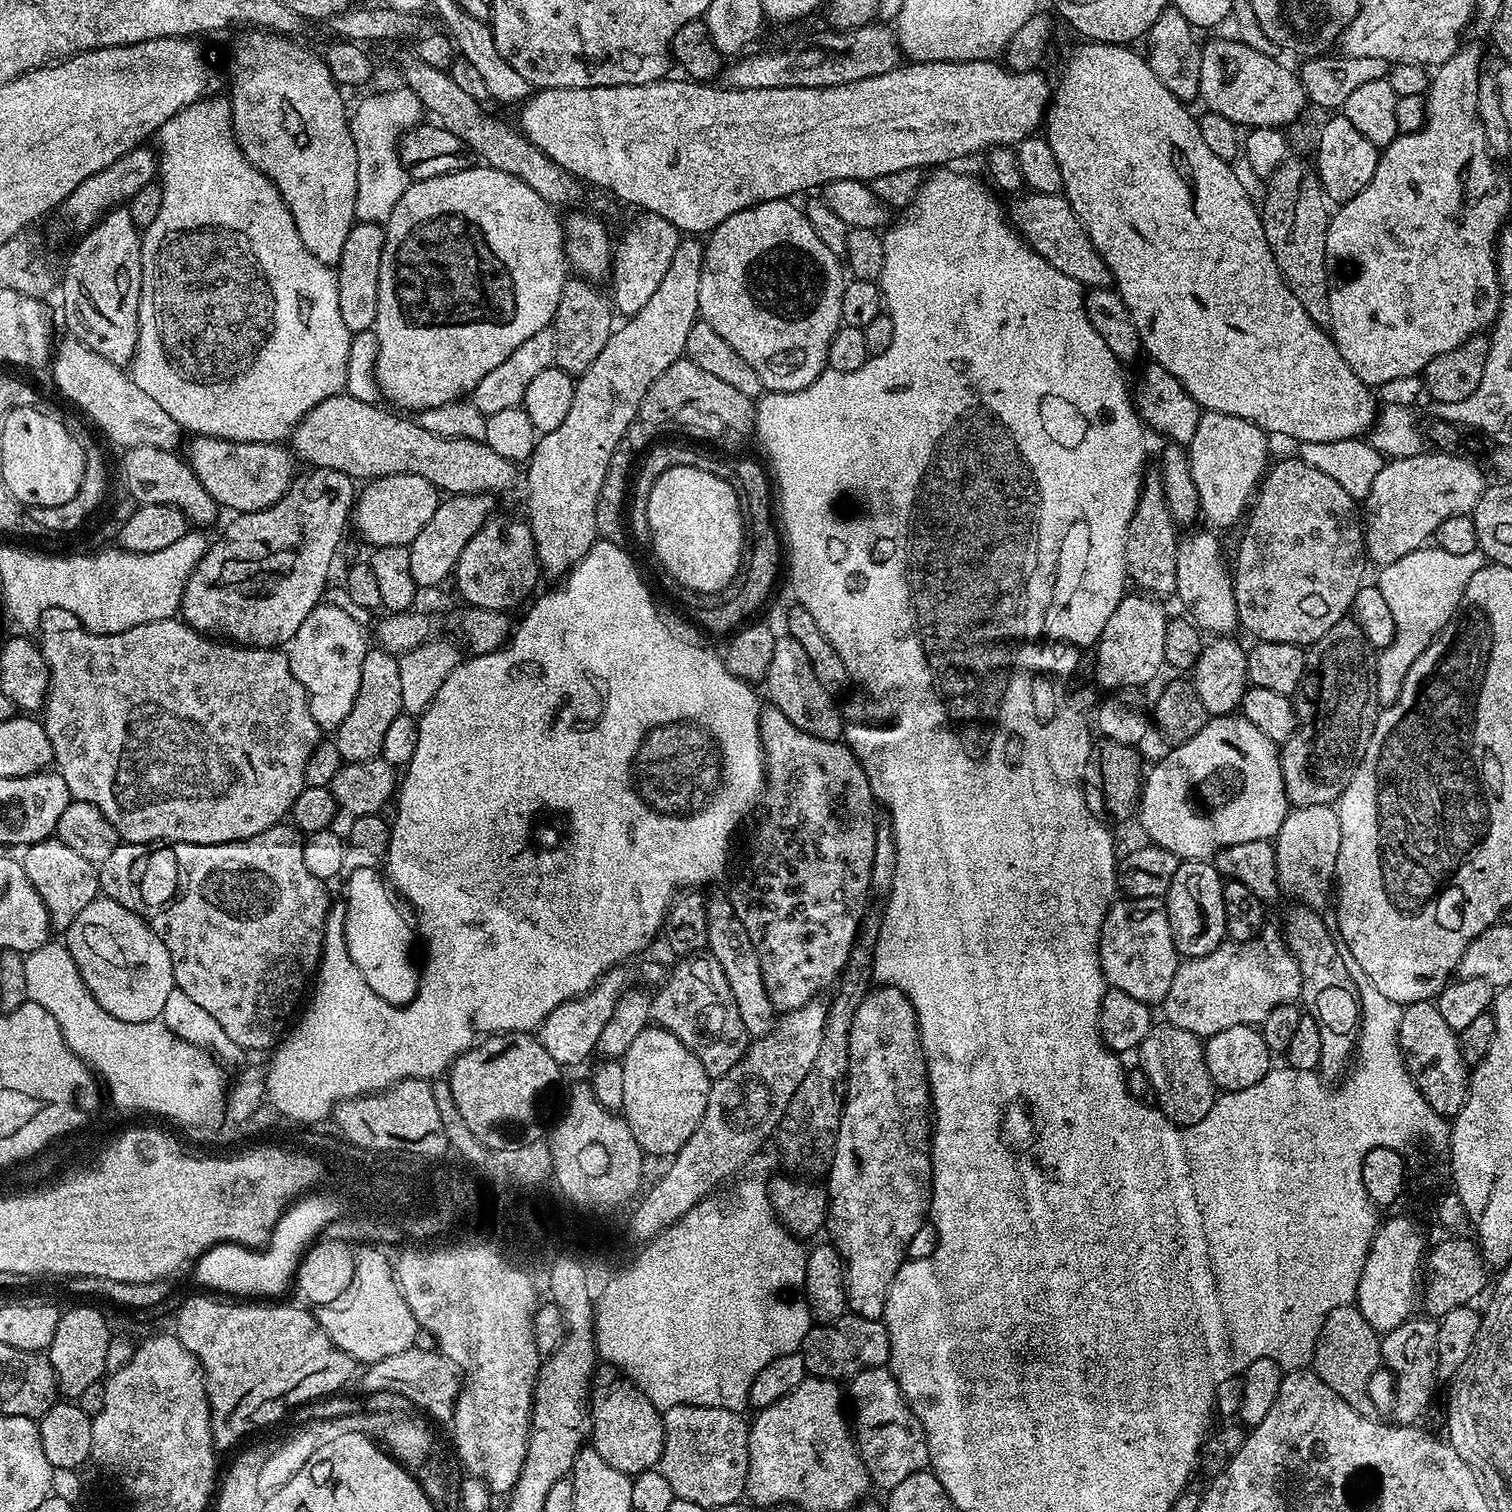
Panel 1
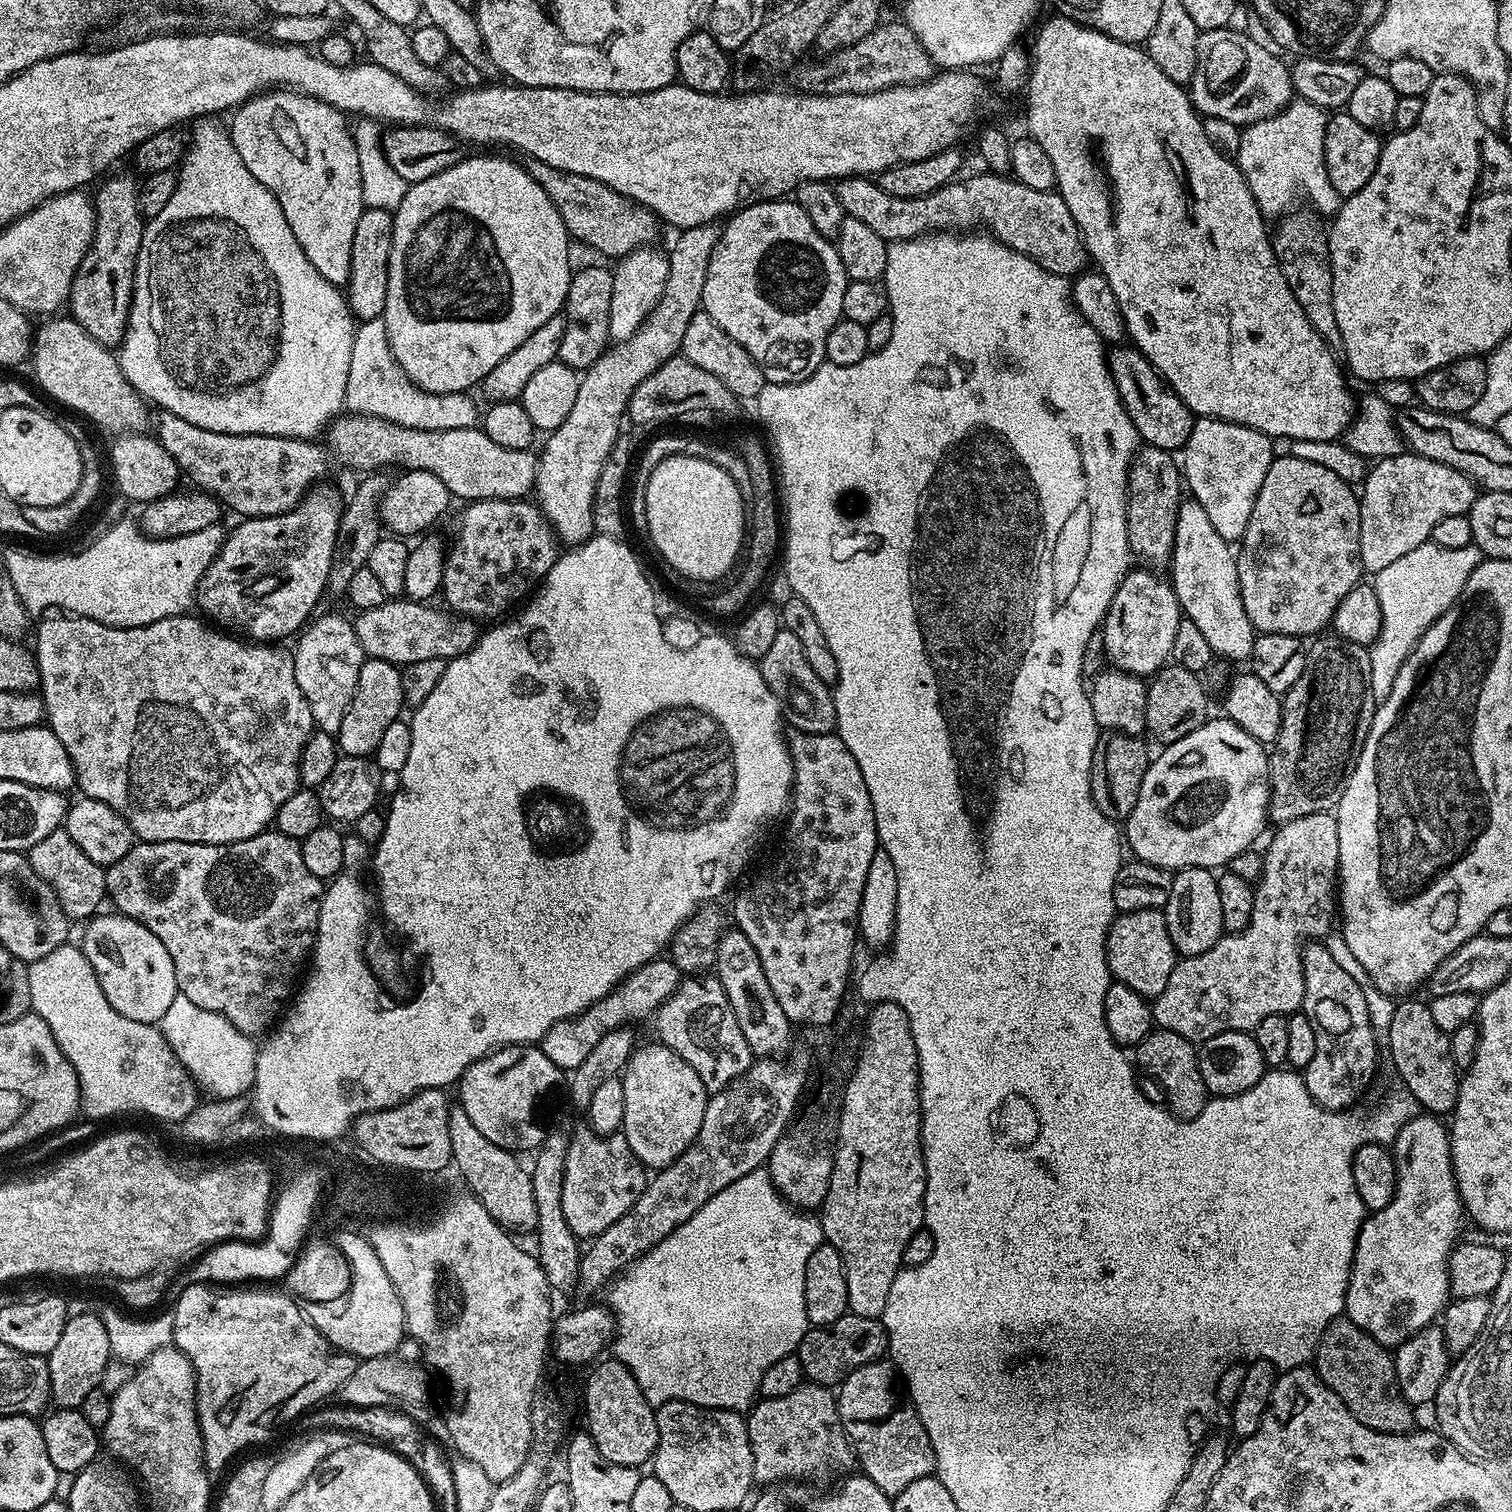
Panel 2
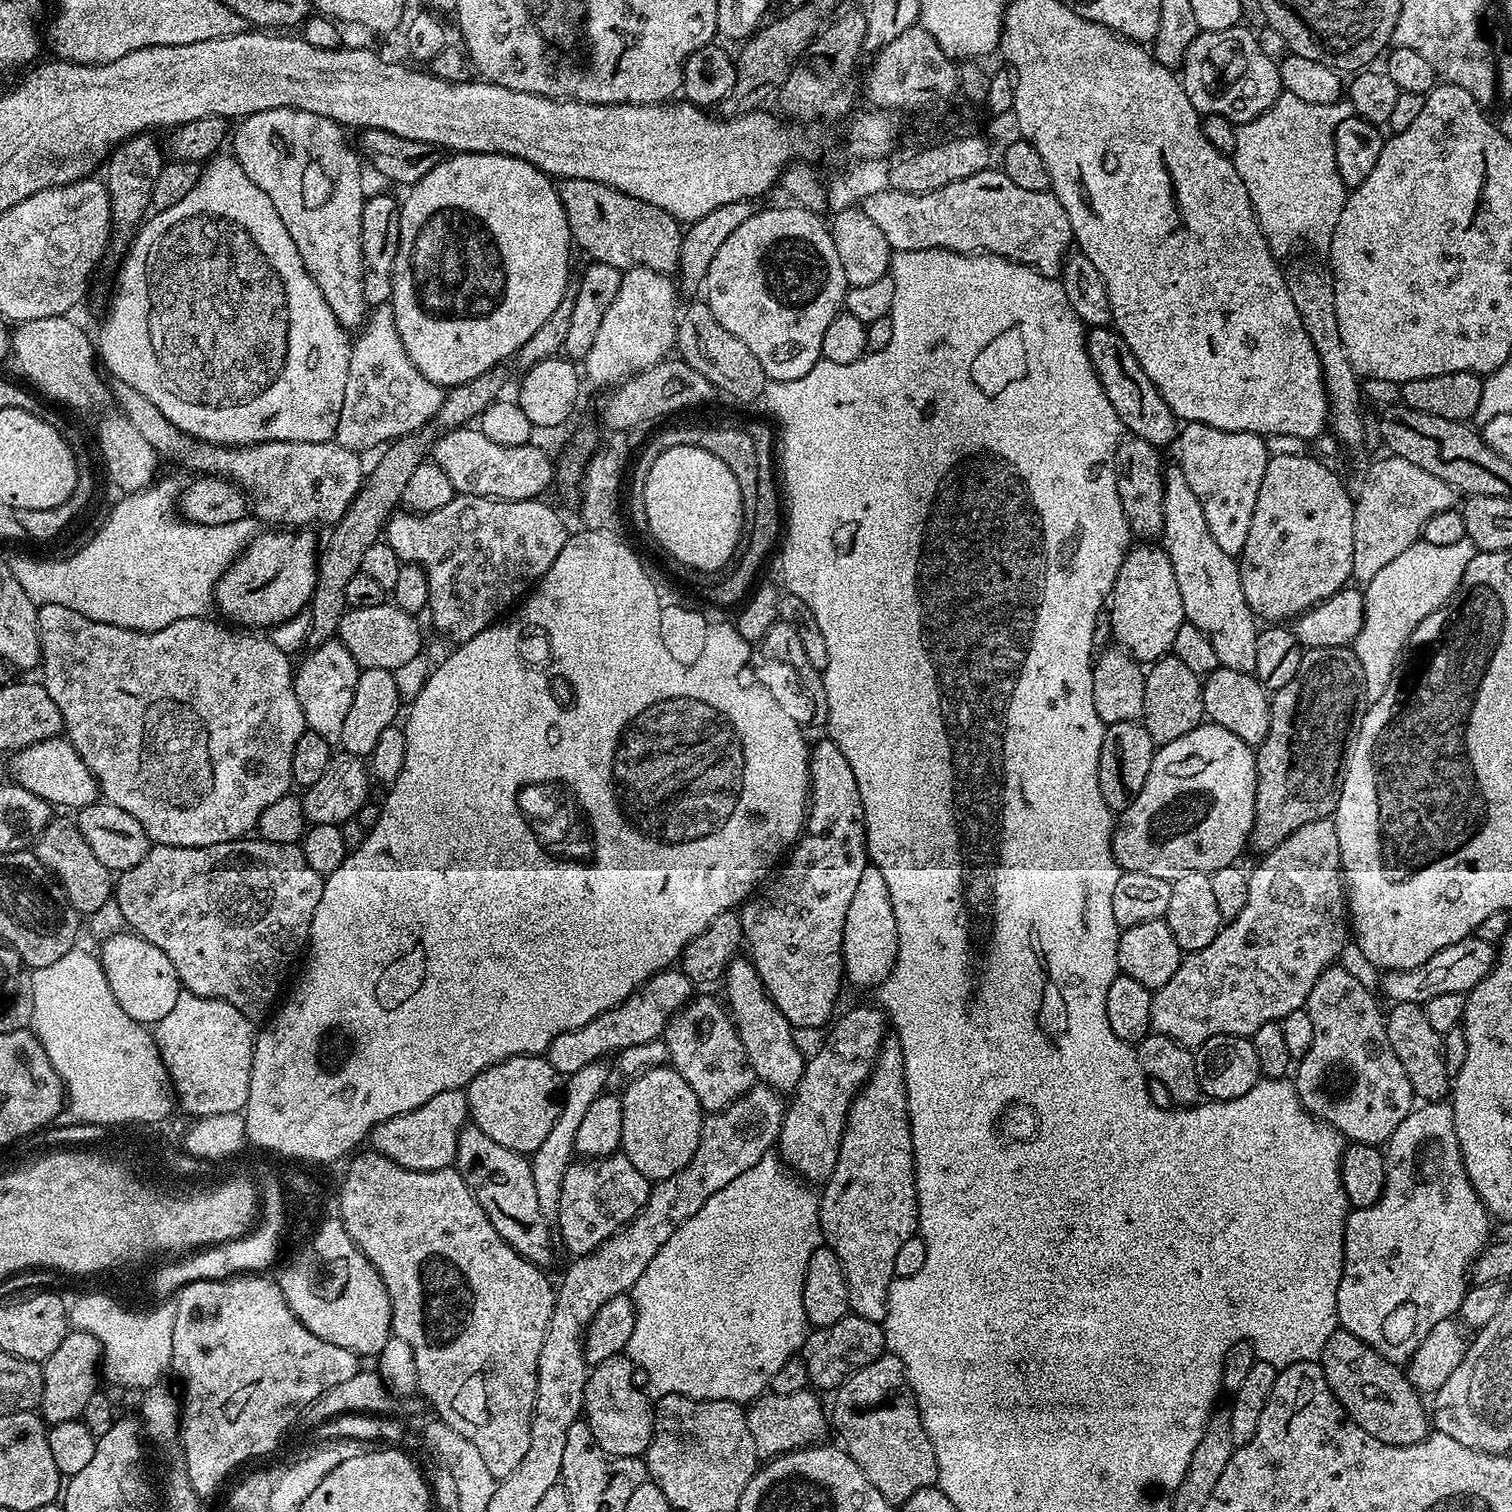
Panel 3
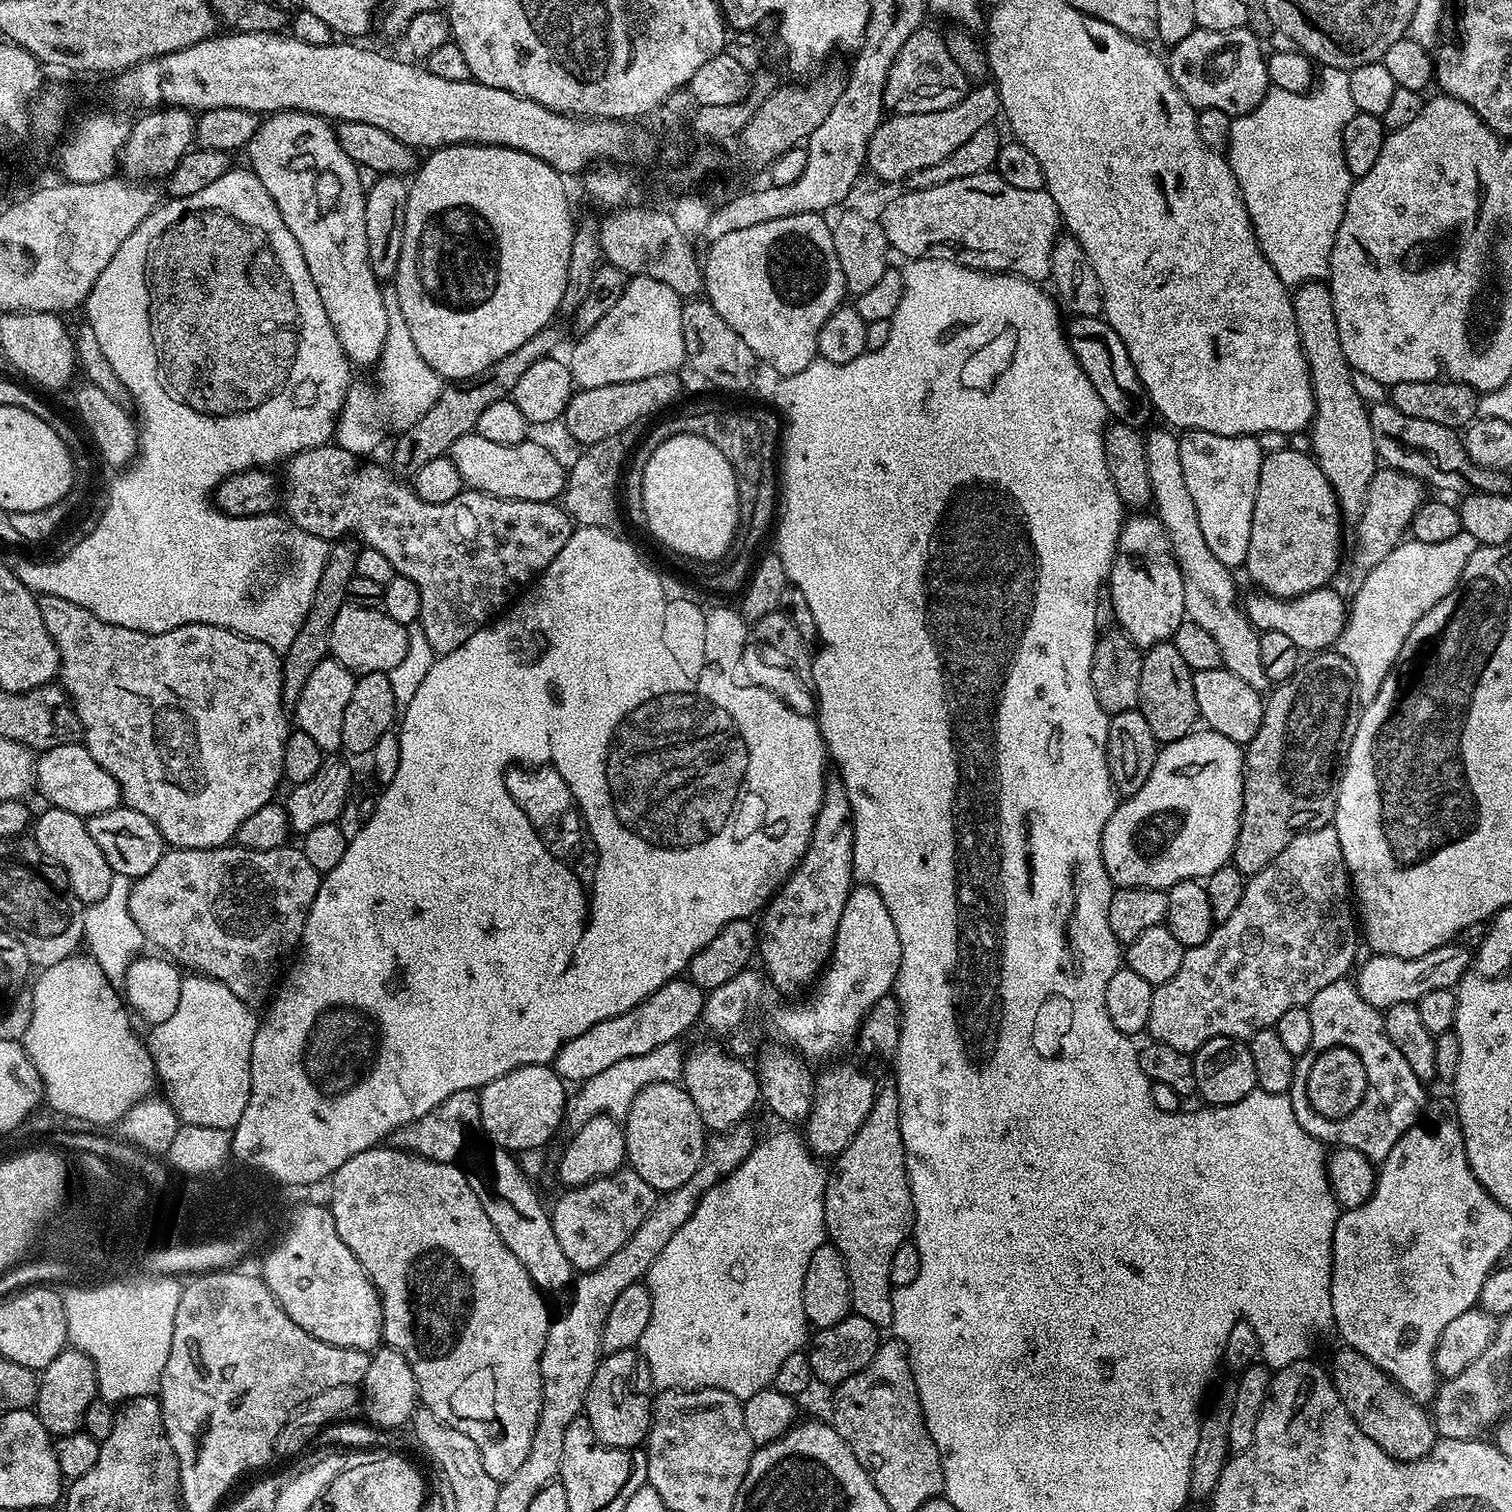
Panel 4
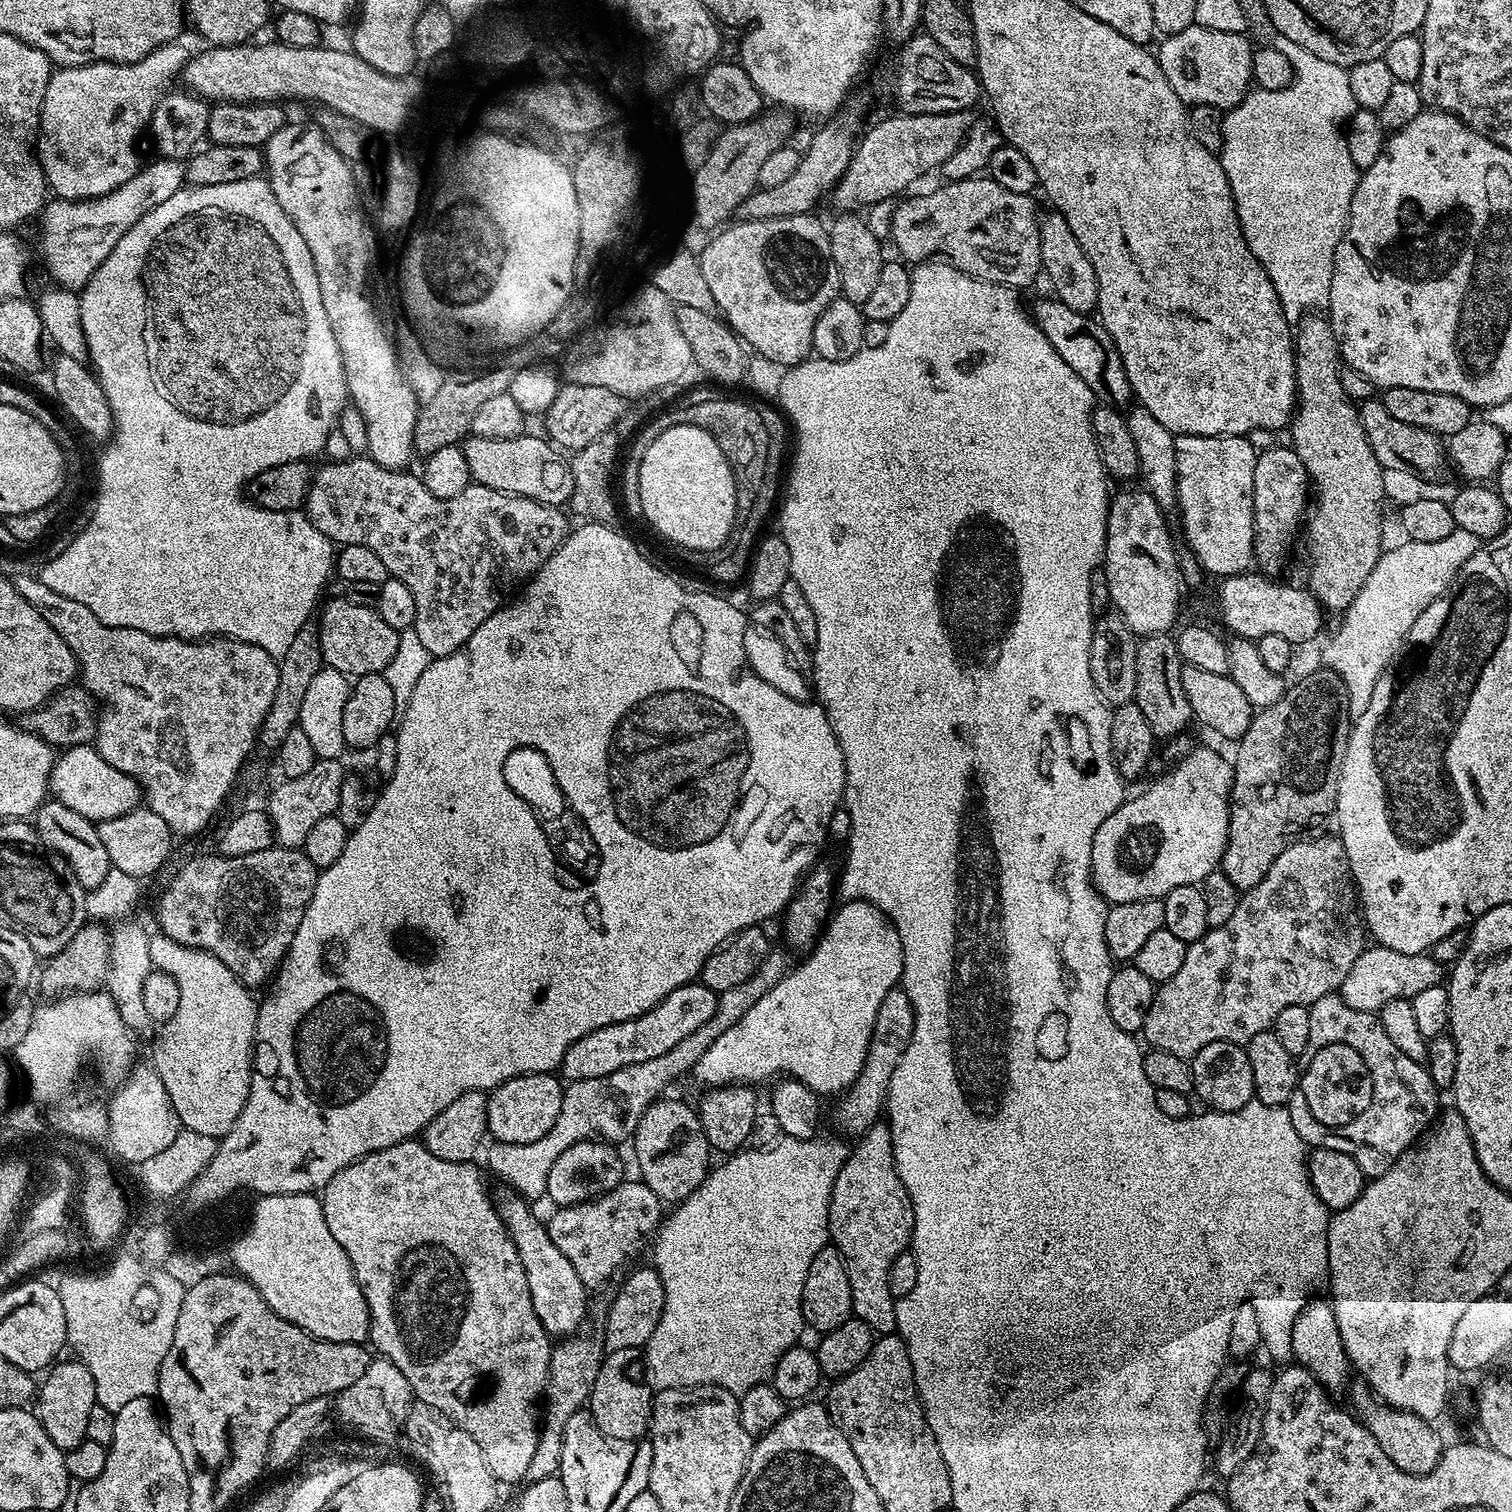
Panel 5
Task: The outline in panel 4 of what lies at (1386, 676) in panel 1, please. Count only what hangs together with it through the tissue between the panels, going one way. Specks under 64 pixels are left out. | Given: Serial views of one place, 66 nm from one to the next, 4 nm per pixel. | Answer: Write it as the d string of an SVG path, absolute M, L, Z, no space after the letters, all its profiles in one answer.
M1463 530L1447 542L1418 542L1408 538L1397 544L1358 584L1356 597L1350 600L1348 621L1334 648L1354 668L1361 705L1378 698L1386 674L1396 665L1406 638L1410 638L1410 630L1418 626L1422 614L1434 610L1458 586L1462 570L1466 570L1466 562L1470 562L1470 554L1477 547L1474 534Z

